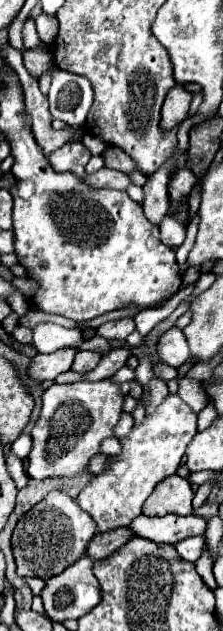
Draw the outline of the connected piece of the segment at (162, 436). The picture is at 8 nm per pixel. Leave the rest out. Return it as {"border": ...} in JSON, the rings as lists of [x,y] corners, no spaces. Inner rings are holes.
{"border":[[[170,394],[152,416],[146,416],[140,426],[132,428],[128,438],[120,440],[122,454],[110,458],[108,468],[98,474],[78,496],[78,504],[94,518],[98,532],[122,528],[142,514],[142,504],[152,494],[154,486],[166,476],[176,474],[184,450],[194,434],[196,414],[180,400],[180,396]]]}

